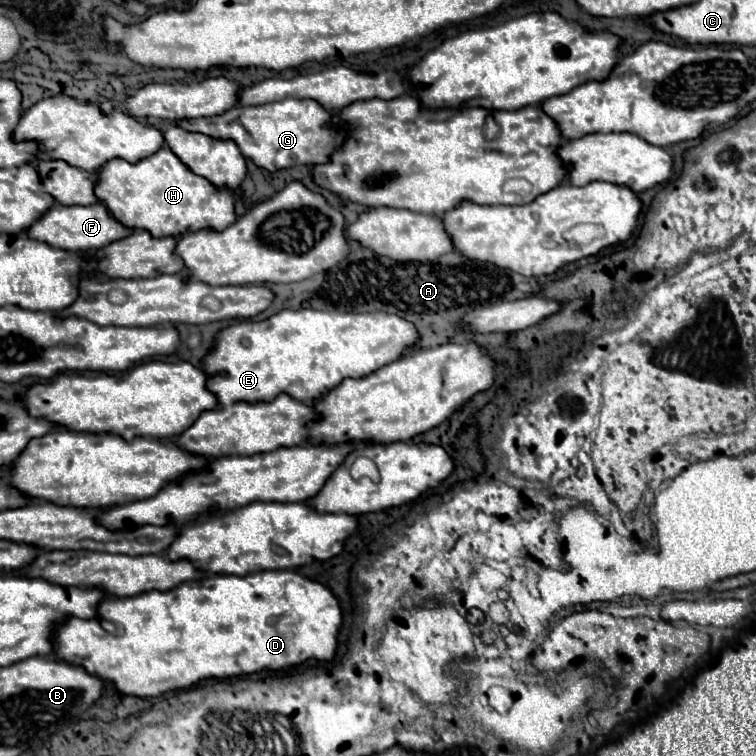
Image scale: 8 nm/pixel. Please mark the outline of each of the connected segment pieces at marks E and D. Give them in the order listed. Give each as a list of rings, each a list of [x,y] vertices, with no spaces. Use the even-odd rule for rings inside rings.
[[[284,309],[264,321],[242,321],[218,333],[218,343],[204,359],[204,371],[208,373],[208,389],[218,397],[220,405],[236,401],[272,401],[280,393],[292,393],[298,401],[316,401],[330,389],[338,387],[344,379],[360,379],[382,365],[388,365],[402,357],[408,349],[414,349],[418,331],[414,323],[384,311],[374,313],[342,313],[342,311],[316,311]]]
[[[284,569],[284,571],[256,571],[250,573],[246,577],[238,577],[238,575],[208,575],[200,581],[186,581],[182,585],[178,585],[176,589],[170,591],[148,591],[148,593],[140,593],[134,597],[108,597],[100,603],[98,607],[98,619],[78,619],[72,617],[68,619],[64,625],[60,625],[56,629],[56,637],[54,637],[54,657],[68,661],[68,663],[76,663],[82,665],[88,673],[96,673],[98,677],[104,677],[106,681],[112,681],[116,685],[116,689],[120,693],[126,695],[136,695],[136,697],[156,697],[162,695],[166,691],[174,691],[174,689],[186,689],[202,679],[226,679],[226,677],[236,677],[236,675],[248,675],[248,673],[256,673],[256,671],[286,671],[294,665],[300,665],[308,659],[316,659],[316,661],[330,661],[336,655],[336,647],[338,647],[338,631],[342,625],[342,609],[338,599],[334,597],[334,593],[308,577],[302,577],[296,571]],[[270,617],[278,617],[276,625],[270,625]],[[100,619],[108,619],[114,625],[118,625],[122,629],[120,635],[112,635],[108,631],[104,631],[100,627]]]

